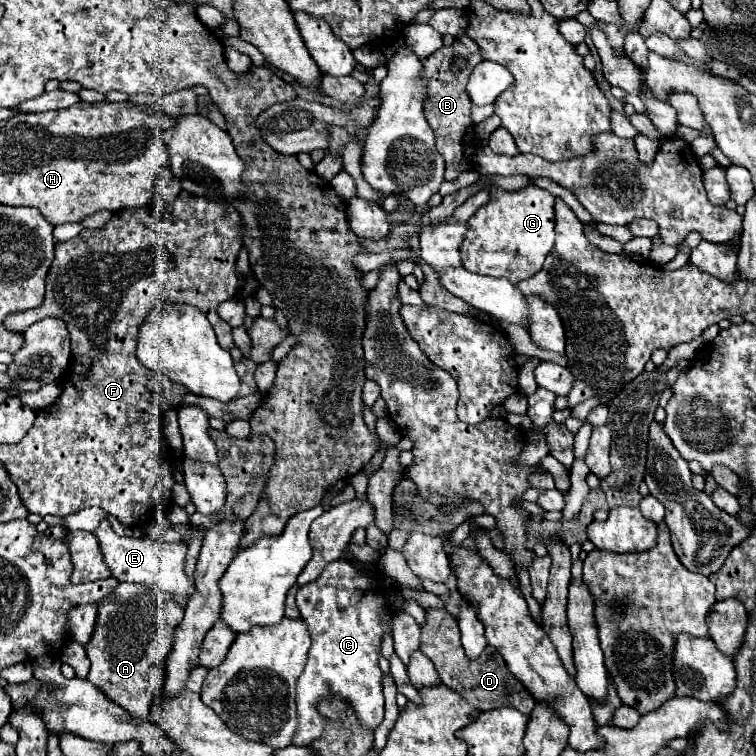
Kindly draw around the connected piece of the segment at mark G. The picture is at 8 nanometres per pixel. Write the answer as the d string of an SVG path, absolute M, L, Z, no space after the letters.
M524 186L514 192L492 188L490 200L466 222L468 232L460 244L462 266L474 274L506 278L512 284L532 278L540 272L544 258L554 244L552 202L554 196L538 186Z

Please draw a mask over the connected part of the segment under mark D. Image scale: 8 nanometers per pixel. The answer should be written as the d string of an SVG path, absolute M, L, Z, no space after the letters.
M440 608L426 610L426 622L422 624L422 636L420 636L420 650L434 662L440 680L448 688L464 696L464 700L468 700L480 712L494 710L500 706L512 706L528 716L536 706L534 696L522 686L520 680L512 676L512 672L508 670L504 658L496 648L486 646L480 658L474 658L474 660L470 660L464 654L464 648L460 644L458 622L446 610L440 610Z

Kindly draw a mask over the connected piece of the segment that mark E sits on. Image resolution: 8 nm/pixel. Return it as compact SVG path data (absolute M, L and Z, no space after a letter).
M106 518L100 520L96 530L92 532L100 544L100 552L104 556L104 564L110 568L112 578L118 582L140 582L146 586L156 584L168 594L176 598L190 598L194 590L194 582L184 572L184 544L158 544L148 536L142 538L122 538L112 532Z

